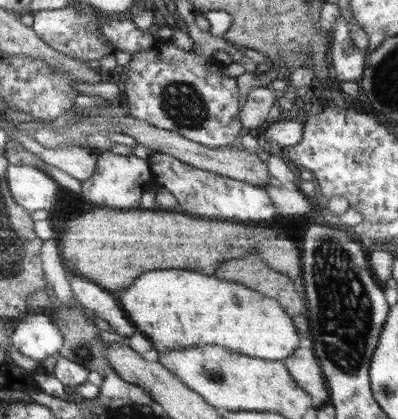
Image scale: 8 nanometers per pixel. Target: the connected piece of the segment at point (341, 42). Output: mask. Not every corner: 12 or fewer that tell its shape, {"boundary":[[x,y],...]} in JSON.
{"boundary":[[346,19],[331,33],[333,75],[360,82],[368,52],[354,45]]}

